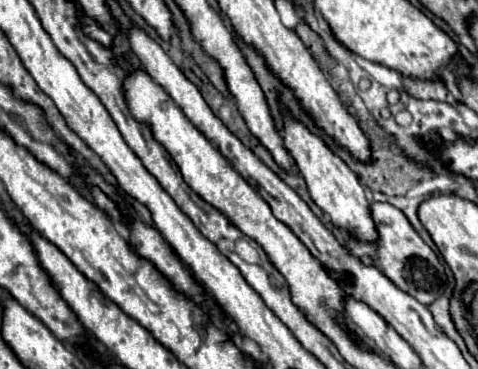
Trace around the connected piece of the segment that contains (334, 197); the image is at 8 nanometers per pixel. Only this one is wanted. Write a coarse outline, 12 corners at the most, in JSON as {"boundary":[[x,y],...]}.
{"boundary":[[284,107],[284,145],[312,201],[346,235],[378,241],[358,177]]}

